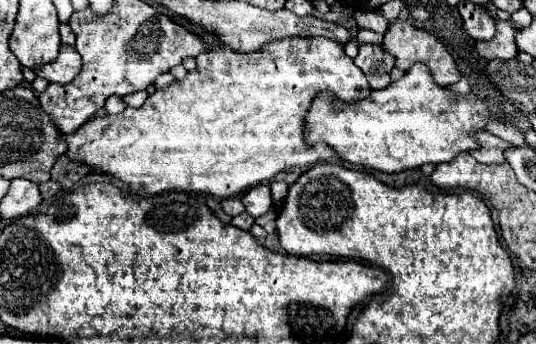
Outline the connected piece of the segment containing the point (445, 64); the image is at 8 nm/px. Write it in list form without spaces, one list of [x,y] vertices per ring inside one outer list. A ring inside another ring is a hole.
[[[395,20],[389,24],[389,30],[385,32],[385,40],[383,40],[383,48],[393,54],[397,58],[395,66],[401,68],[401,70],[409,70],[415,62],[425,62],[429,64],[429,68],[433,70],[433,78],[437,80],[437,84],[443,84],[443,86],[449,86],[449,84],[455,84],[459,82],[461,78],[461,72],[457,70],[457,64],[453,60],[453,56],[447,52],[445,44],[435,38],[431,32],[423,30],[423,28],[417,28],[405,20]]]

